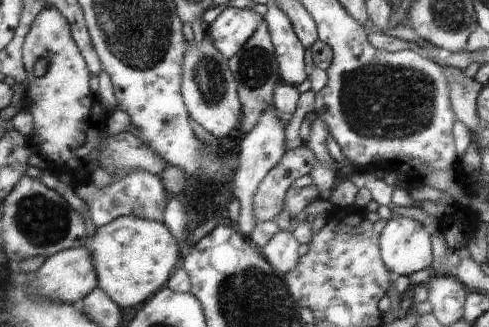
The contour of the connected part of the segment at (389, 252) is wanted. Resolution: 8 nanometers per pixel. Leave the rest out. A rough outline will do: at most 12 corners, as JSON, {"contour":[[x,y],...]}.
{"contour":[[388,220],[380,255],[391,279],[432,269],[431,230]]}

